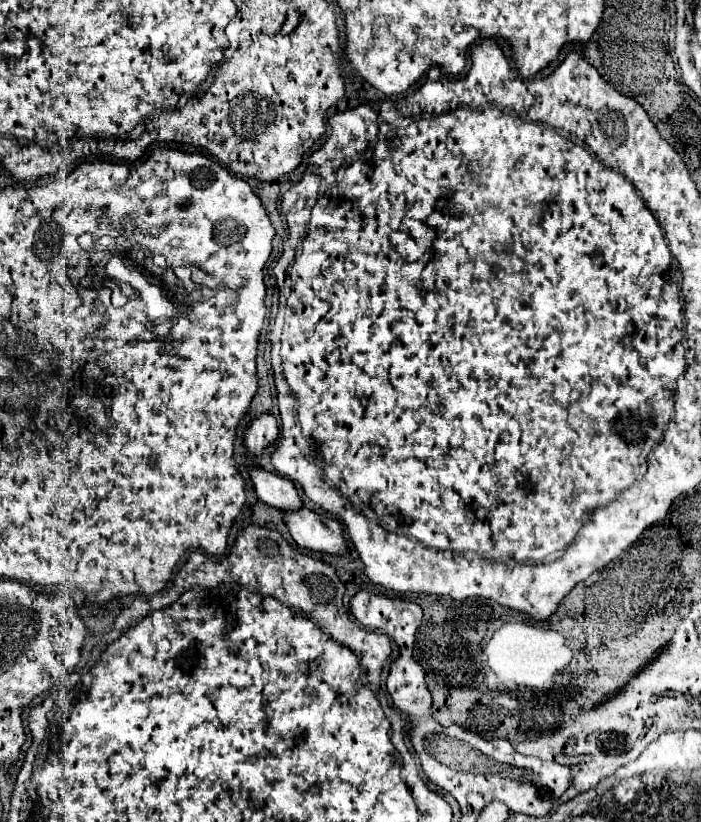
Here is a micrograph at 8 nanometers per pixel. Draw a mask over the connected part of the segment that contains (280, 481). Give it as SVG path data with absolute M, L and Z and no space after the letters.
M248 465L248 471L254 481L256 495L264 503L268 503L276 509L282 509L282 511L296 511L302 507L302 501L300 501L296 489L294 489L294 483L290 479L270 473L260 465Z

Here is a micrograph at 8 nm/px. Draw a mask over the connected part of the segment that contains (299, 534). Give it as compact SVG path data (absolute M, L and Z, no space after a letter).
M304 507L298 513L284 513L284 523L298 547L334 555L348 553L342 525L332 517L318 515Z

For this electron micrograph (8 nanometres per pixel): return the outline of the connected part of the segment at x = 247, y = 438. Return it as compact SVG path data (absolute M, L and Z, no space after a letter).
M262 413L258 415L254 421L250 421L246 433L244 433L244 443L246 449L252 457L258 457L268 443L272 443L278 435L278 421L274 415L270 413Z

